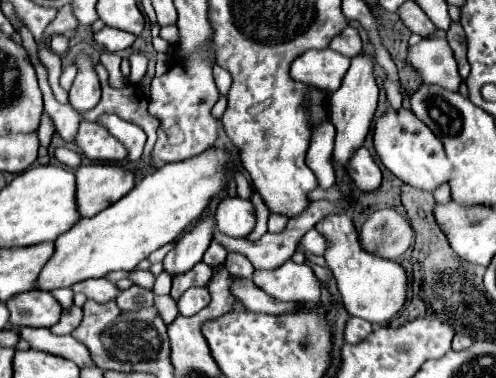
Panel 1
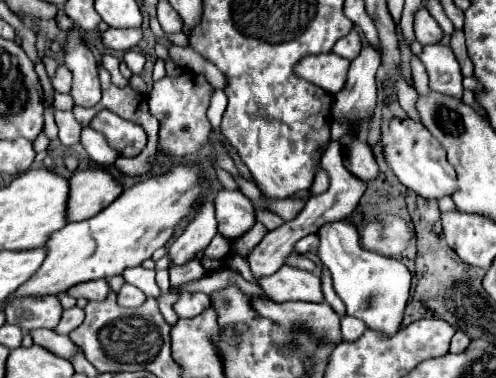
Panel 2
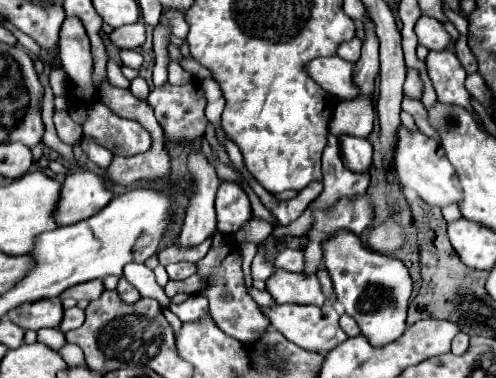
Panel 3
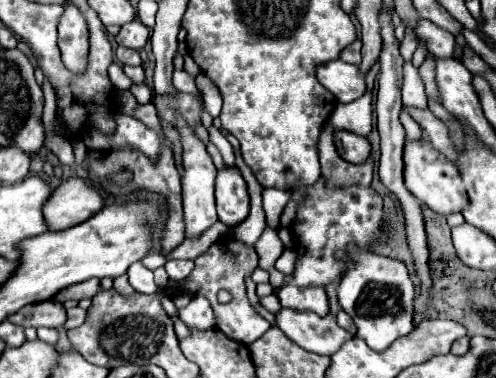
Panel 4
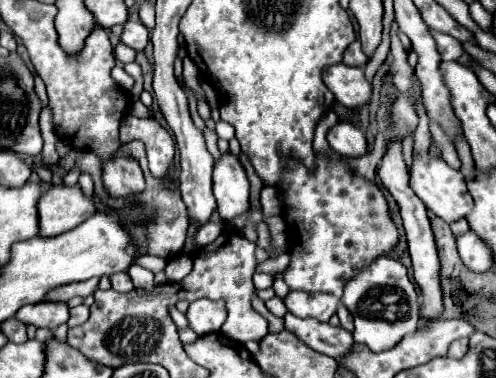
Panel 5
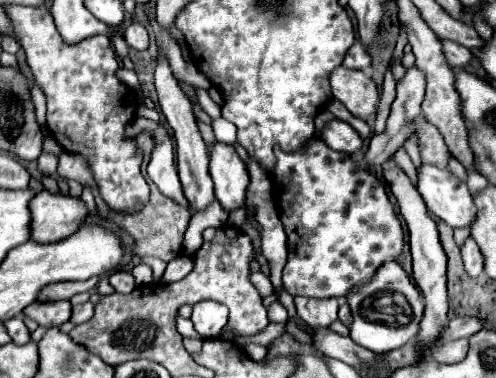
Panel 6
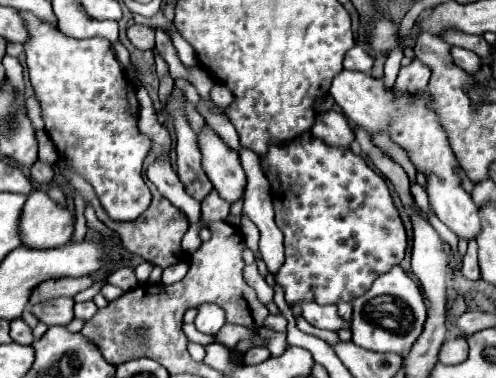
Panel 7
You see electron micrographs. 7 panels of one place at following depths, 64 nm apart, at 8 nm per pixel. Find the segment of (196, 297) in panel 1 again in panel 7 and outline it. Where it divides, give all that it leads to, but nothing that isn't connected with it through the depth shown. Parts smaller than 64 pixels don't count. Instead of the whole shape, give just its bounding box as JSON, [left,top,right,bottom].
[194,304,226,336]

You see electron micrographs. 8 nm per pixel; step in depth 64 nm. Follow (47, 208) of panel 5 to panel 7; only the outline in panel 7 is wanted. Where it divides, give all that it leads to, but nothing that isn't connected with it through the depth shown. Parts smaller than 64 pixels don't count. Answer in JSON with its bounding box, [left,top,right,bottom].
[18,190,74,250]

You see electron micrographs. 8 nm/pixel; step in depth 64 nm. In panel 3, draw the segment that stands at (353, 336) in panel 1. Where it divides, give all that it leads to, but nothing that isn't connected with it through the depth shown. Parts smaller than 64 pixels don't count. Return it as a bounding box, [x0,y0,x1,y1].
[340,314,360,336]

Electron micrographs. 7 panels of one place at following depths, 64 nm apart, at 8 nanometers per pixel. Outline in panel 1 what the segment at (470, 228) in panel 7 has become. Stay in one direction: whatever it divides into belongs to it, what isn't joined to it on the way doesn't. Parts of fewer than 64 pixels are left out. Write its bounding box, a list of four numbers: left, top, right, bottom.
[374,108,452,192]

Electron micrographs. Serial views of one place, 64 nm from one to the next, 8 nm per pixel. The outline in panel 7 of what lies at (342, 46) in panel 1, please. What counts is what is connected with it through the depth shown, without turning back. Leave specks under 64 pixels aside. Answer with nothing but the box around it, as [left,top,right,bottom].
[344,46,372,72]

